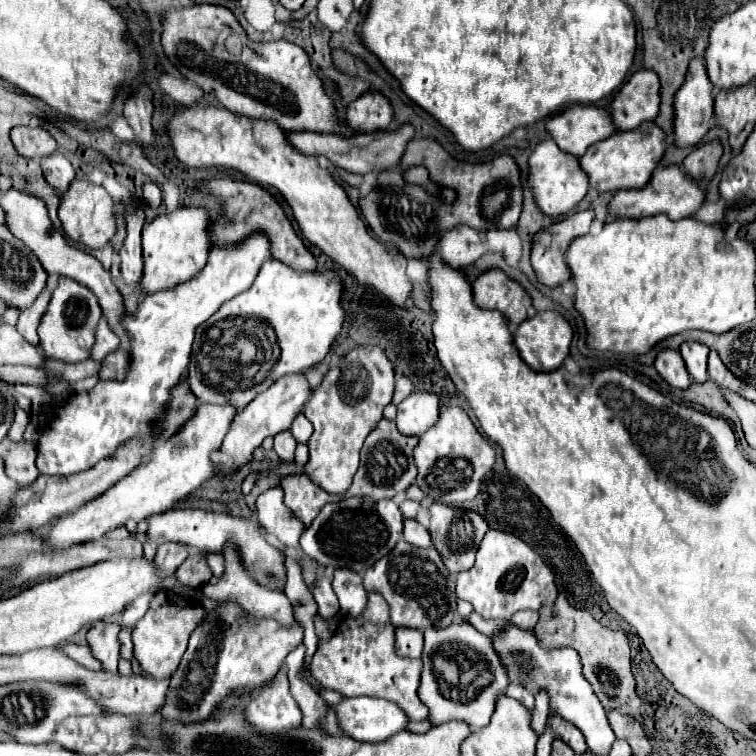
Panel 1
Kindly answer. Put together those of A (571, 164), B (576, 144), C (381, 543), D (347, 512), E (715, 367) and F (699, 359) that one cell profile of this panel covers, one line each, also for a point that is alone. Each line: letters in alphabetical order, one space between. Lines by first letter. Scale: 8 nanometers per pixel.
A
B
C D
E
F

